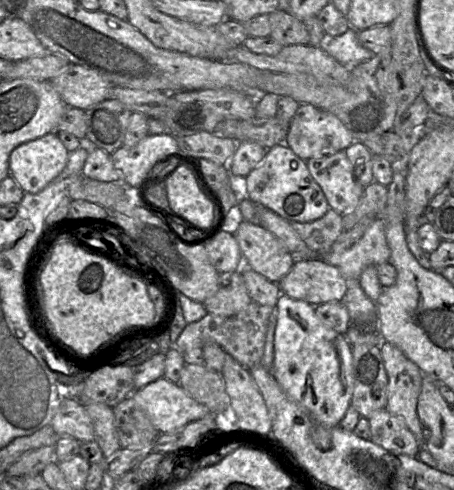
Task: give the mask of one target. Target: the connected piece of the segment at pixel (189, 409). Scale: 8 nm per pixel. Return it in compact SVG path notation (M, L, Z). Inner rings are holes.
M164 377L135 390L131 397L159 433L171 433L205 416L215 416L206 406L192 399L179 384Z

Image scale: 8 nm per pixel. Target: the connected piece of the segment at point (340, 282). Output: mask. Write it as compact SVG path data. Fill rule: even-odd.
M319 256L296 259L290 271L277 284L281 293L313 306L328 302L342 302L347 291L347 280L339 269Z

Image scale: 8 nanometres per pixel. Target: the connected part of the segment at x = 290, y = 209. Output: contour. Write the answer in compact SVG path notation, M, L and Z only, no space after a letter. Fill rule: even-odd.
M278 144L266 150L262 162L244 178L244 196L269 208L290 223L312 222L330 209L321 187L308 170L307 162L286 144Z

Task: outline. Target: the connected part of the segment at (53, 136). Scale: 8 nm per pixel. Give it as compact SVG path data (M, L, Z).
M48 133L11 152L10 175L24 193L39 193L64 170L69 153L58 133Z

